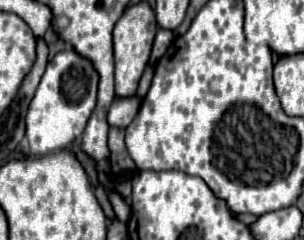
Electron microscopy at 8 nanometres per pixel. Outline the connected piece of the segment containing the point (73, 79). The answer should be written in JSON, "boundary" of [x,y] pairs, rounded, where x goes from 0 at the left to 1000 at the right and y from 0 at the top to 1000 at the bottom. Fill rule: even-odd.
{"boundary":[[[243,204],[197,213],[158,263],[86,479],[86,571],[99,588],[99,621],[112,646],[197,629],[270,563],[296,479],[316,454],[322,338],[329,313],[309,288],[303,254],[270,238]]]}

